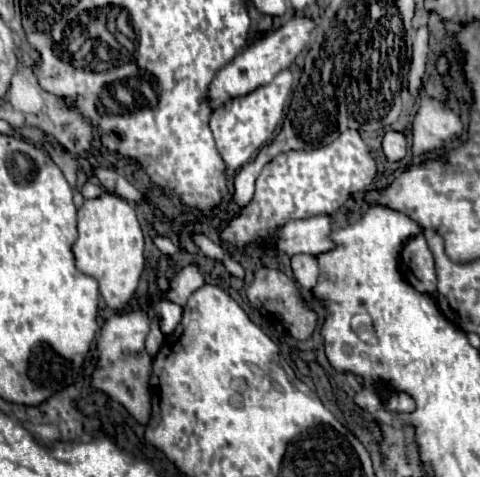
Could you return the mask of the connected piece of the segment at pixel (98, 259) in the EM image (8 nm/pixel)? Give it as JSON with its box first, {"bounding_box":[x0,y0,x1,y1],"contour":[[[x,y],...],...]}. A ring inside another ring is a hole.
{"bounding_box":[72,192,144,310],"contour":[[[102,192],[78,210],[78,238],[72,246],[76,268],[100,284],[106,306],[120,310],[134,294],[144,270],[144,236],[134,208],[120,196]]]}

